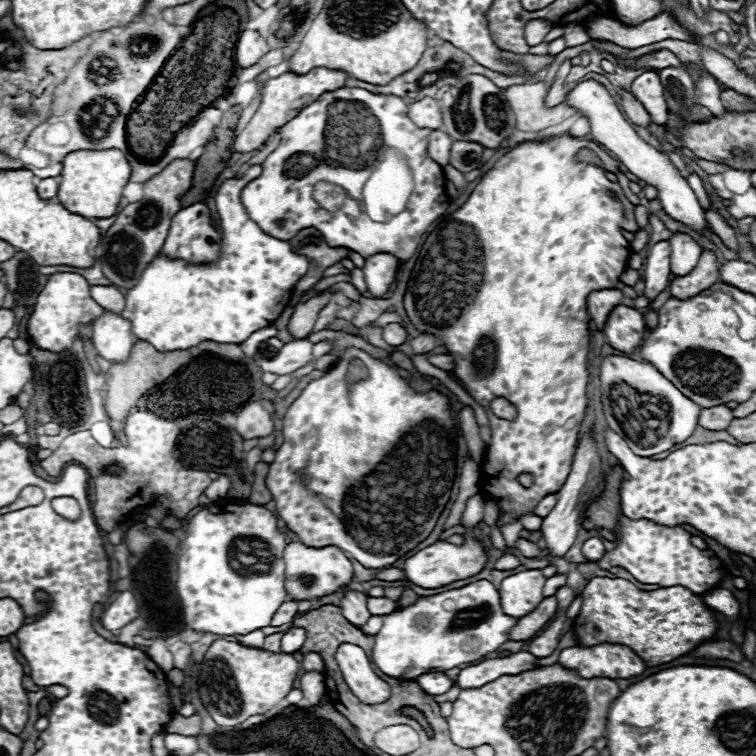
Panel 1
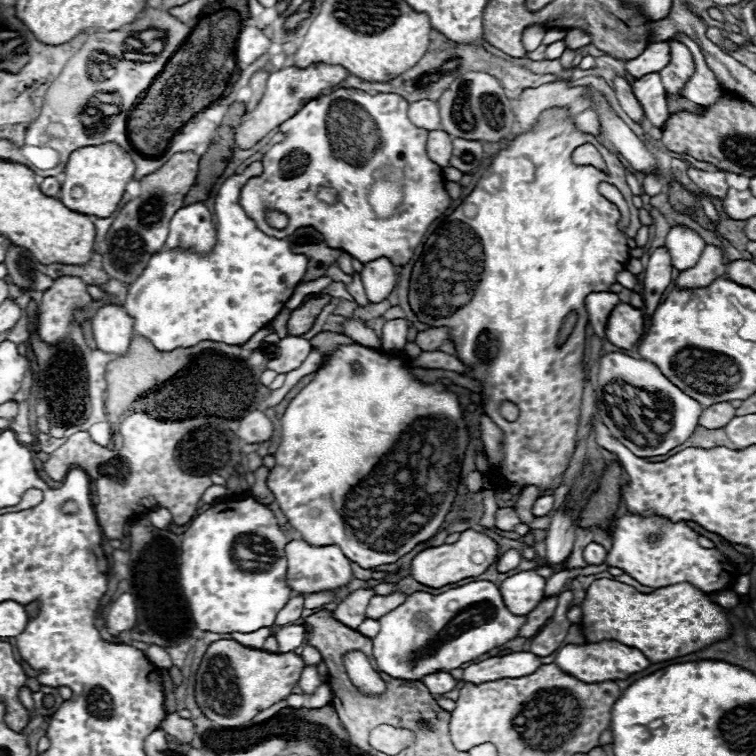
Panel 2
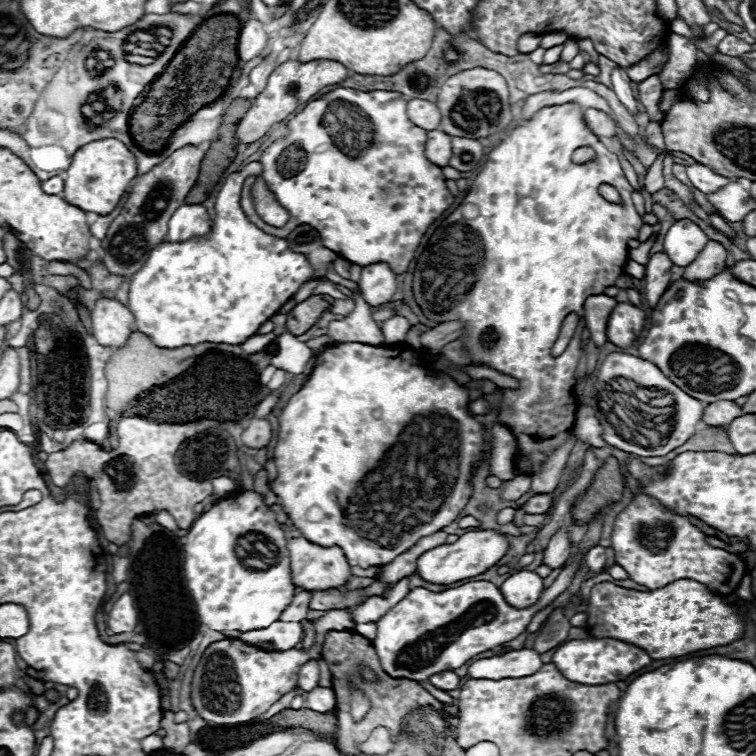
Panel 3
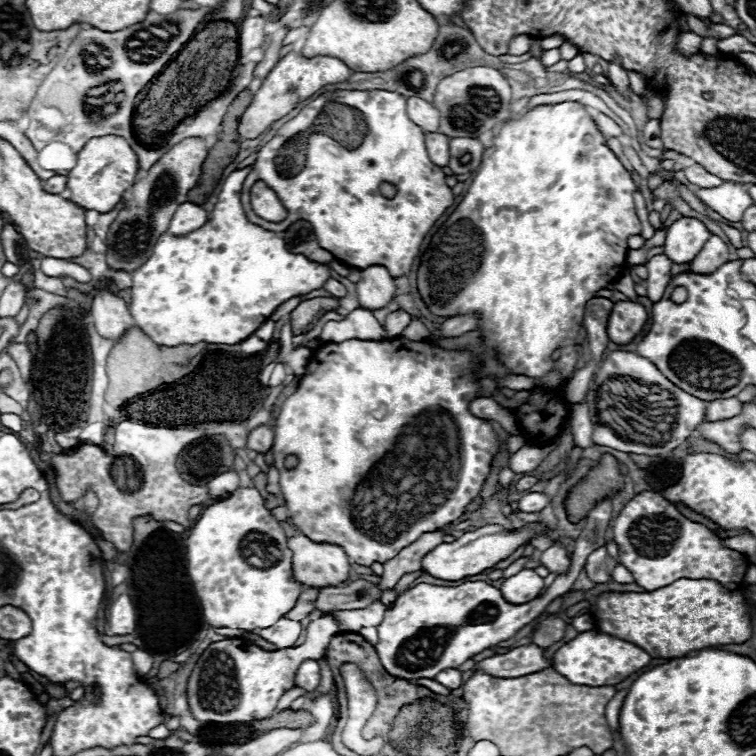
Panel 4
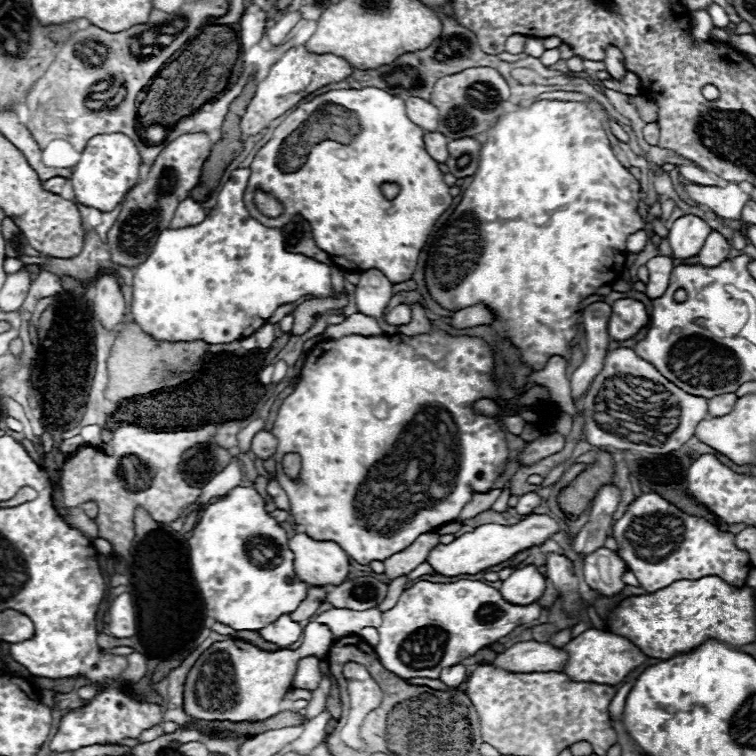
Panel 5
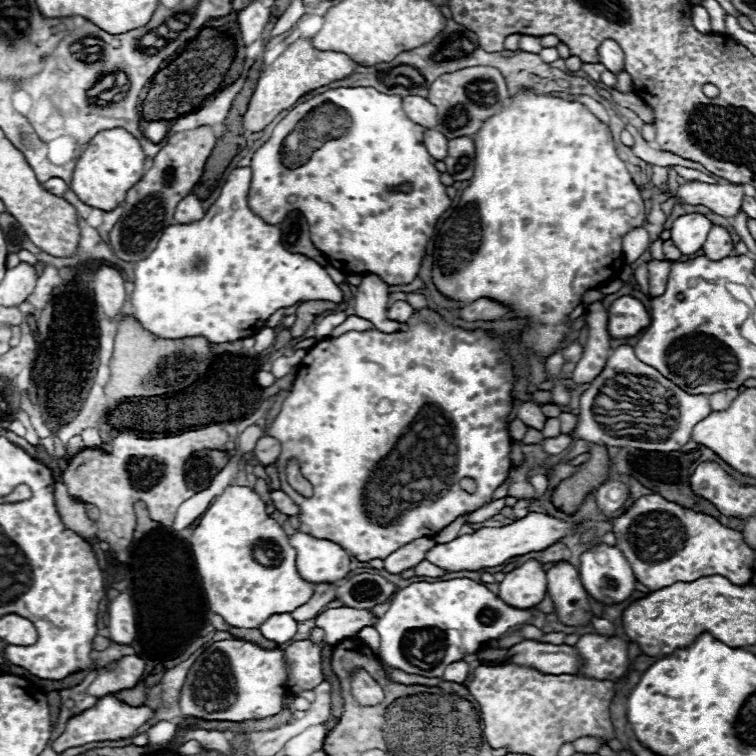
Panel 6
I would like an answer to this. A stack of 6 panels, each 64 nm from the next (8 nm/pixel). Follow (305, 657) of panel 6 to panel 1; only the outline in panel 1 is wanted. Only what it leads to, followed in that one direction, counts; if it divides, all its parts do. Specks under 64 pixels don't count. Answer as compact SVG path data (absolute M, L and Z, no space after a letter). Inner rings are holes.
M304 672L300 678L300 690L304 692L304 698L308 698L312 704L318 704L320 698L326 692L324 674L318 672Z

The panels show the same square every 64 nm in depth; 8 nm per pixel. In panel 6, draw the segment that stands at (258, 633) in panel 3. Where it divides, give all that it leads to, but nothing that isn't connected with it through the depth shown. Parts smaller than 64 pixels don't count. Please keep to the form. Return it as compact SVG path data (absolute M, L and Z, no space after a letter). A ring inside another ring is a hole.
M274 614L270 616L262 626L260 626L260 632L264 638L276 642L276 644L284 644L284 642L290 642L294 638L298 630L298 622L288 614Z

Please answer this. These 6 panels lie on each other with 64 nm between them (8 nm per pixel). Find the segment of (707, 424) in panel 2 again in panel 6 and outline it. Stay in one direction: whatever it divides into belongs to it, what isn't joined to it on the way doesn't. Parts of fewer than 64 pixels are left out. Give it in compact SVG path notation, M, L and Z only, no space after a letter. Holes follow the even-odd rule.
M724 390L708 396L712 412L724 412L734 402L734 396L738 396L738 390Z

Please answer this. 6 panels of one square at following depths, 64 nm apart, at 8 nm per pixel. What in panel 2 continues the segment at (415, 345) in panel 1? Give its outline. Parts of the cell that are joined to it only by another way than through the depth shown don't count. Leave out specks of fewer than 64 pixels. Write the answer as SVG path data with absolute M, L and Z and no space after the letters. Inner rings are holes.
M432 328L432 330L420 332L414 342L416 342L424 352L432 352L432 350L436 350L438 346L442 346L446 340L450 340L448 330L444 330L444 328Z

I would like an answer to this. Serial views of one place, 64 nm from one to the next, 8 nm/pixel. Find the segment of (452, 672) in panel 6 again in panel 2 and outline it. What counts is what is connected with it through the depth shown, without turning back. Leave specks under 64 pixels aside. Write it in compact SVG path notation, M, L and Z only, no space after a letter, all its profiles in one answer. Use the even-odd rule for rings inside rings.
M434 672L430 676L424 676L422 678L422 684L428 688L430 694L434 696L442 696L446 692L450 692L454 686L456 686L458 680L454 680L448 672Z

